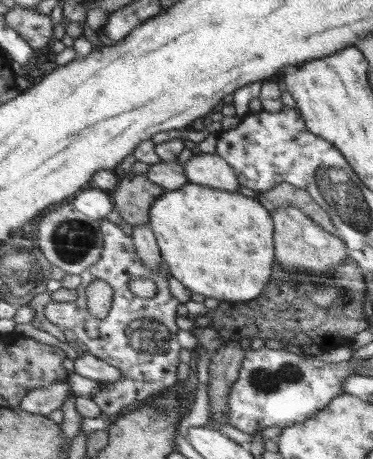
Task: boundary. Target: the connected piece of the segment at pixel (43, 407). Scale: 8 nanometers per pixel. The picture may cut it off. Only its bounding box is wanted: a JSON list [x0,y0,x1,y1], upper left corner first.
[19,382,77,416]

